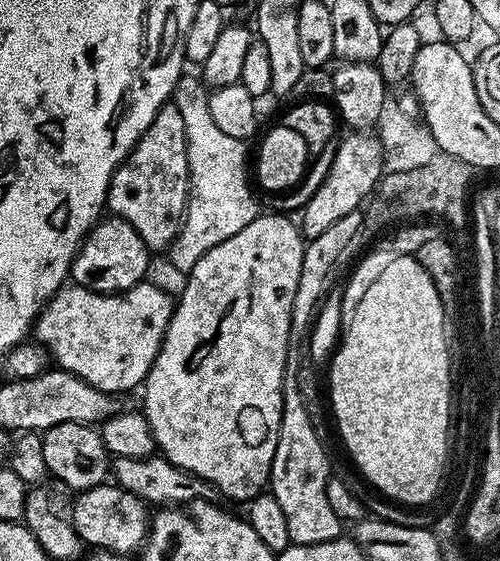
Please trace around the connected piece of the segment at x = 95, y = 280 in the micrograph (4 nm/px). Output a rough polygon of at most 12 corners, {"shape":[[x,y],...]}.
{"shape":[[128,221],[95,223],[70,264],[89,291],[125,293],[151,252]]}

